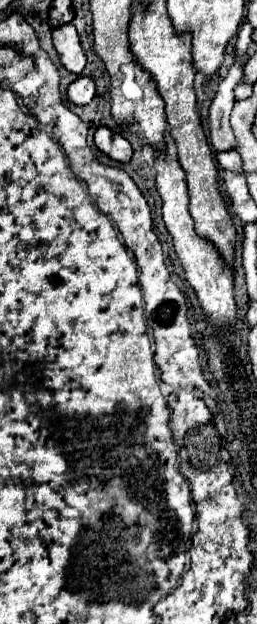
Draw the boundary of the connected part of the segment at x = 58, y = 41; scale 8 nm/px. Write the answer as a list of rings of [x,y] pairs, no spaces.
[[[72,24],[58,26],[52,30],[52,40],[54,40],[54,48],[60,56],[62,66],[72,74],[80,74],[84,70],[86,56],[80,46],[80,36],[76,28]]]

